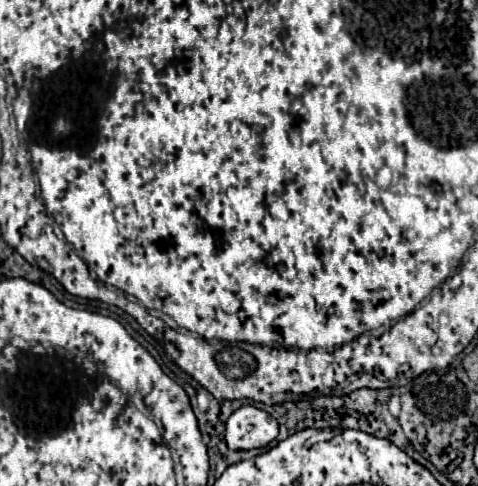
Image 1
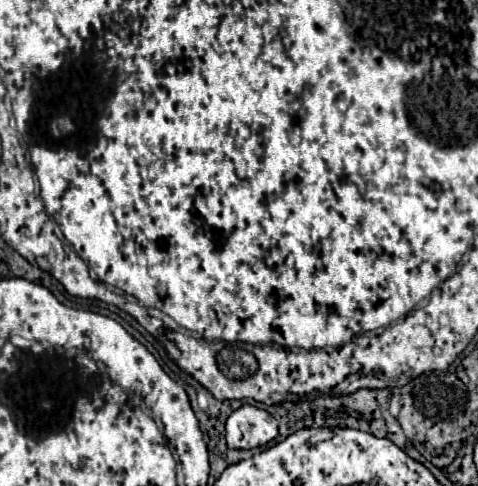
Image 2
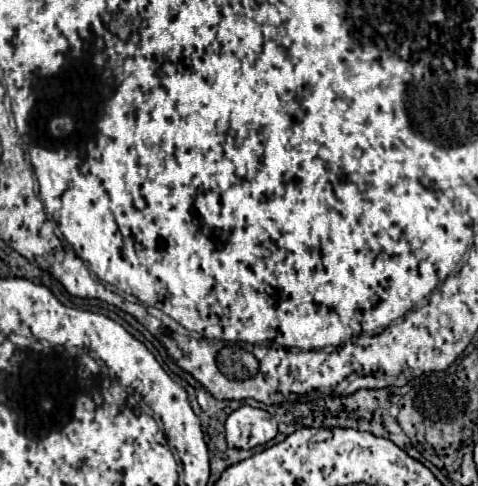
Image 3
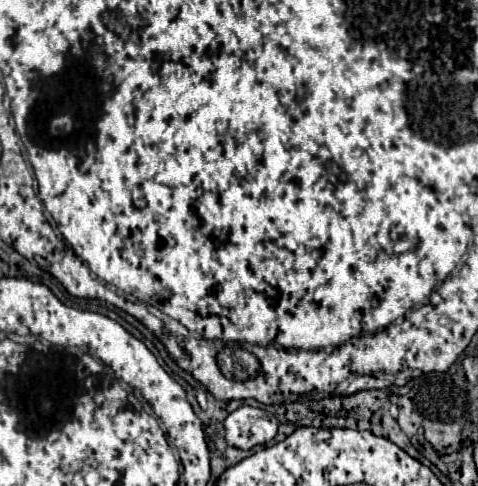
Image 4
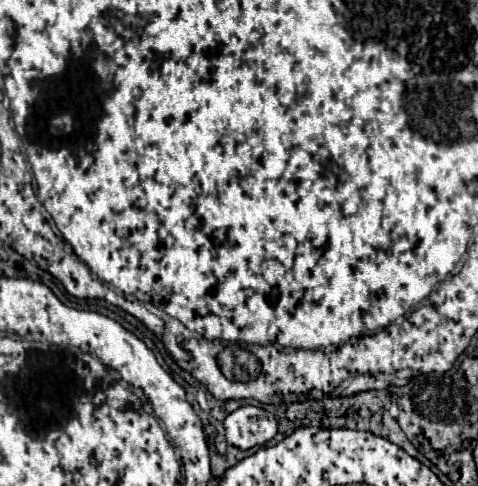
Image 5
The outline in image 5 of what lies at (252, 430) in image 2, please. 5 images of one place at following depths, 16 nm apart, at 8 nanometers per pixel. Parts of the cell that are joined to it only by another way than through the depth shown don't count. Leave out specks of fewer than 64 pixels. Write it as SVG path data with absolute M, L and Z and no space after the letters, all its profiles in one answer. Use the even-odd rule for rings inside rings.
M240 406L232 414L228 414L224 428L228 444L240 450L250 450L272 440L278 432L278 422L270 412L262 408Z

